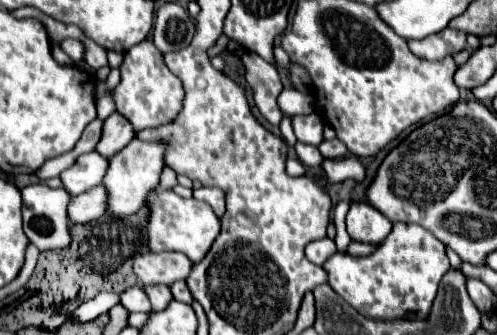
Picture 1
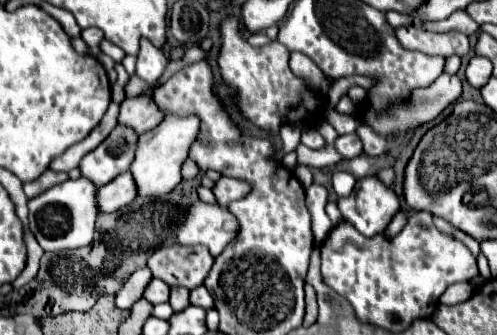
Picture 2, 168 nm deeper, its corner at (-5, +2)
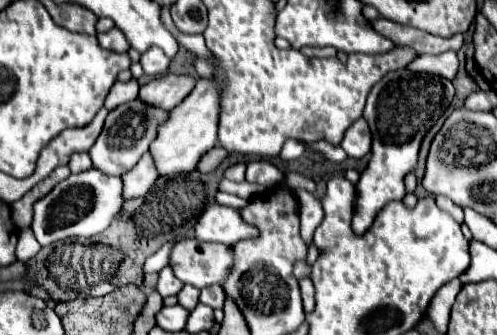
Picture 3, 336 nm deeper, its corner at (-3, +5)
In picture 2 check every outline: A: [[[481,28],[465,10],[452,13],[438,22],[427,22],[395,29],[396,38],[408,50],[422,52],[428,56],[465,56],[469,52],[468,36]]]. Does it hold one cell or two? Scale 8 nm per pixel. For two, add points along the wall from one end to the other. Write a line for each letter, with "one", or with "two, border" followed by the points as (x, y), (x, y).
A: two, border (419, 26), (435, 32), (454, 29), (463, 32), (467, 36)

